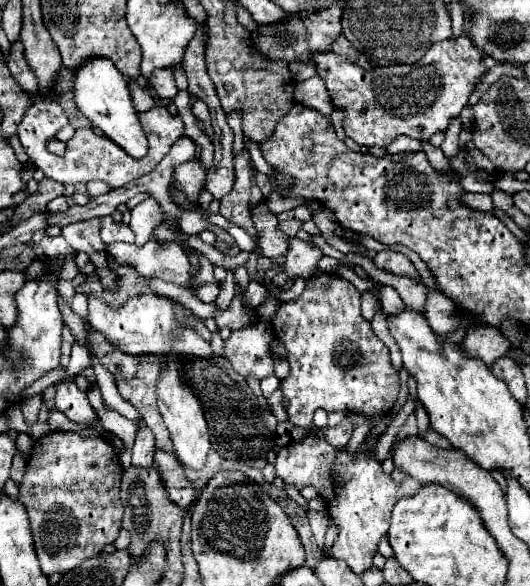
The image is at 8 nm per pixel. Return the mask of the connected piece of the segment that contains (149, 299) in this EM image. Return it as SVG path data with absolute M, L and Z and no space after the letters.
M144 294L130 298L120 310L106 306L104 302L90 298L88 300L90 310L90 324L96 332L104 334L116 348L120 348L126 354L142 356L142 354L188 354L196 358L212 358L214 352L206 340L200 338L200 334L192 328L180 328L170 298Z

